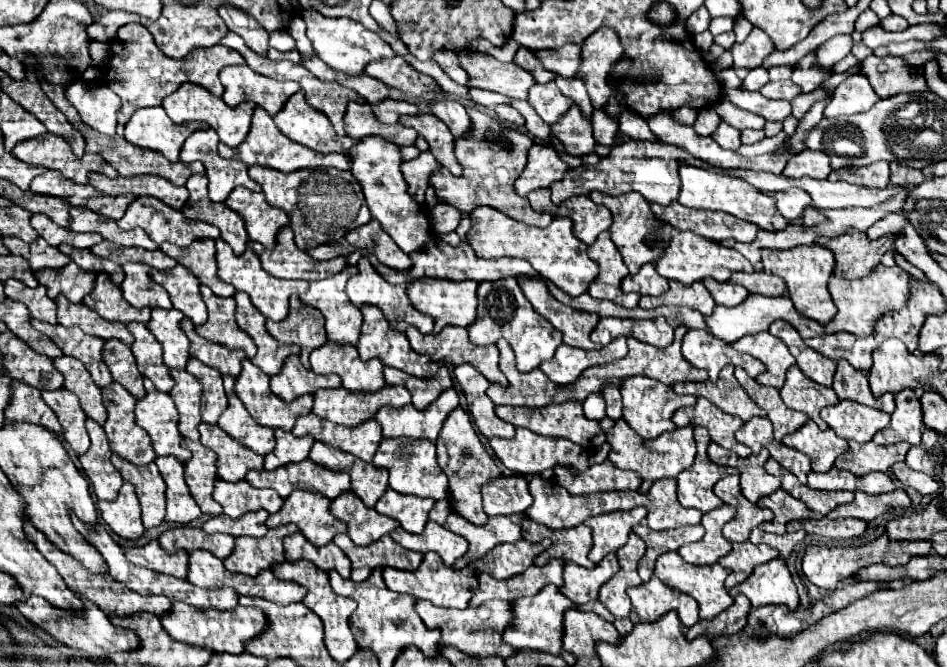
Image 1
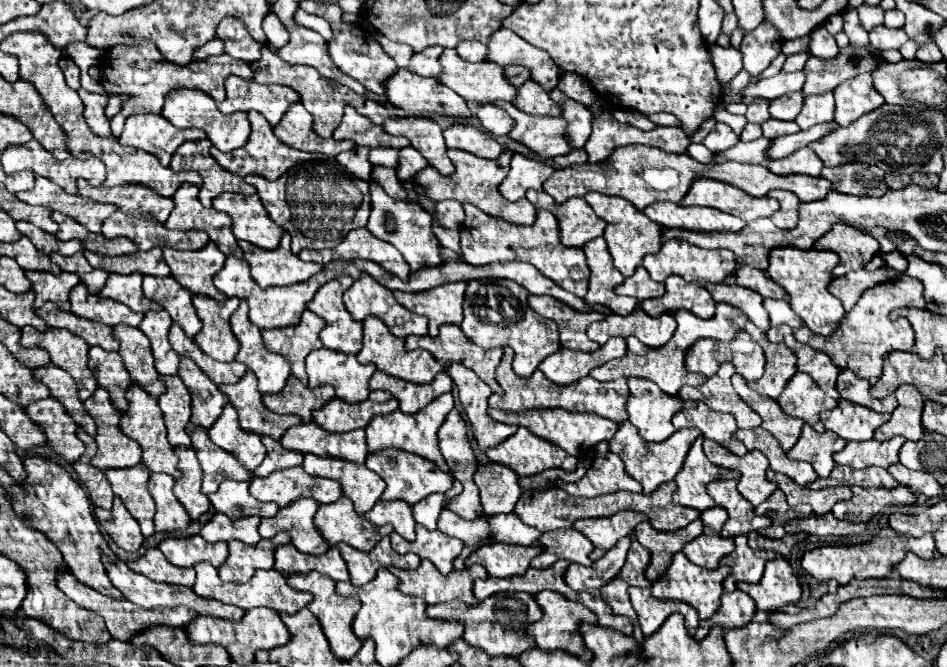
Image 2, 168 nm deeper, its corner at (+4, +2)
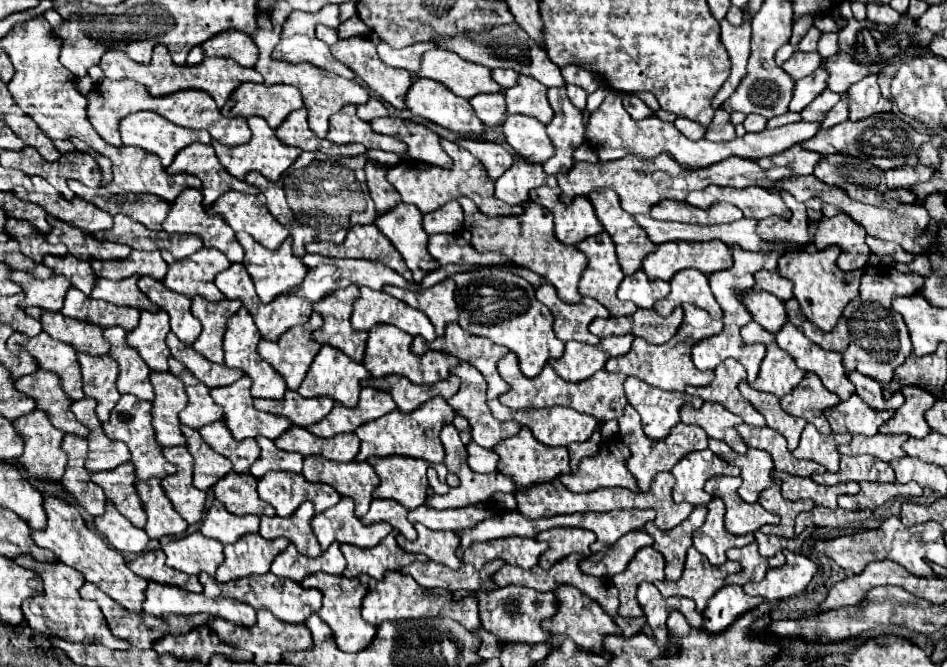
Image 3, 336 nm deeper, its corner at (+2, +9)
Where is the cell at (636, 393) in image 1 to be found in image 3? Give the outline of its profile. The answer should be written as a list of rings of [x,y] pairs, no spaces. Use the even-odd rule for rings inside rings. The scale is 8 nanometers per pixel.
[[[626,378],[624,392],[628,402],[642,418],[642,430],[652,440],[662,440],[680,422],[680,408],[686,404],[684,392],[658,390],[640,378]]]

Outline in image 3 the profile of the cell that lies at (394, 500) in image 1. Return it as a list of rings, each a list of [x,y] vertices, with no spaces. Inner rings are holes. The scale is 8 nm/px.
[[[372,500],[372,506],[368,510],[368,514],[362,518],[364,524],[374,524],[374,522],[390,522],[404,538],[414,540],[416,538],[416,530],[414,526],[408,522],[408,510],[394,500]]]

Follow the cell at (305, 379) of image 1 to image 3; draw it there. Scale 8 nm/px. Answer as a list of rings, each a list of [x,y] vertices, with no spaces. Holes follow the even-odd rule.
[[[286,390],[286,396],[278,402],[266,398],[256,398],[254,406],[264,412],[280,414],[290,418],[296,426],[308,428],[310,424],[322,420],[334,406],[332,398],[302,398],[296,390]]]

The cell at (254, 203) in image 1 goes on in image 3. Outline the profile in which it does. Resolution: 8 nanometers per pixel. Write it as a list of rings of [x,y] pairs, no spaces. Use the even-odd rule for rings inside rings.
[[[234,190],[226,192],[214,202],[214,206],[210,206],[210,214],[222,214],[234,232],[248,232],[256,242],[270,250],[278,248],[288,236],[286,226],[278,224],[268,212],[262,194],[250,196]]]

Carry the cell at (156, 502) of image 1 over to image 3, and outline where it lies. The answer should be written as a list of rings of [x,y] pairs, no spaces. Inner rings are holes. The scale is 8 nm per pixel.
[[[126,462],[118,466],[116,470],[106,470],[92,474],[92,482],[100,484],[104,488],[104,494],[108,500],[112,500],[122,516],[126,516],[134,526],[144,528],[146,526],[146,510],[142,510],[142,502],[138,502],[136,494],[136,474],[134,474],[134,462]]]

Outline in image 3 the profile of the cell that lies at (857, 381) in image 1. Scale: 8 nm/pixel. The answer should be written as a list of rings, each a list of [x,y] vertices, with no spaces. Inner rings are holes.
[[[850,372],[848,374],[850,382],[856,386],[856,394],[874,410],[886,410],[886,400],[882,396],[882,386],[878,382],[874,382],[872,378],[866,378],[864,374],[858,372]]]

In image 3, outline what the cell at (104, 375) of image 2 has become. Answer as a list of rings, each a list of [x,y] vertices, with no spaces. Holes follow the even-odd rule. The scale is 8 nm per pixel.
[[[78,354],[78,362],[82,368],[84,394],[96,398],[96,414],[100,422],[106,422],[120,398],[120,392],[116,390],[118,364],[110,358],[110,354],[98,358],[94,358],[92,354]]]

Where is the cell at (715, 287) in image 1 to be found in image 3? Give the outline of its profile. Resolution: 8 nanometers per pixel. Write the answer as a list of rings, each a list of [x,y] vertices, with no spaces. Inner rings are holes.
[[[748,288],[738,292],[738,300],[752,314],[752,320],[762,324],[772,334],[776,334],[786,322],[784,302],[774,298],[774,294],[766,294],[758,288]]]

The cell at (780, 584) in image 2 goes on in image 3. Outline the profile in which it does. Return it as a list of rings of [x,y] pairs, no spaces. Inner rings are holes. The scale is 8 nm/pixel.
[[[786,550],[784,556],[786,556],[784,566],[770,568],[762,582],[746,586],[752,596],[762,596],[768,602],[778,602],[782,598],[800,594],[808,586],[818,566],[802,554],[794,554]]]

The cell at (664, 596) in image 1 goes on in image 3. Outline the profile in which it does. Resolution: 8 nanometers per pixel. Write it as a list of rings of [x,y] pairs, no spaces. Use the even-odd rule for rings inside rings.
[[[642,582],[642,586],[638,586],[638,594],[636,594],[644,616],[654,632],[654,640],[658,642],[660,648],[668,646],[668,630],[666,630],[666,618],[672,610],[680,610],[682,602],[686,598],[662,598],[662,594],[656,590],[654,584]]]

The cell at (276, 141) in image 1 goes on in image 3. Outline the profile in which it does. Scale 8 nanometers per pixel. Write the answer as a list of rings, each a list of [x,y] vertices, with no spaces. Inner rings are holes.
[[[258,116],[248,118],[248,126],[250,126],[250,130],[252,130],[252,138],[250,138],[250,142],[246,142],[246,144],[242,144],[242,146],[222,146],[220,142],[214,142],[214,140],[212,140],[210,144],[216,148],[218,160],[222,162],[222,166],[224,166],[232,176],[244,180],[244,176],[246,176],[248,172],[256,170],[256,172],[260,172],[262,176],[266,176],[268,180],[276,182],[276,180],[288,170],[288,166],[300,156],[300,150],[294,148],[294,146],[282,144],[282,142],[276,138],[274,130],[266,124],[264,118],[258,118]]]

